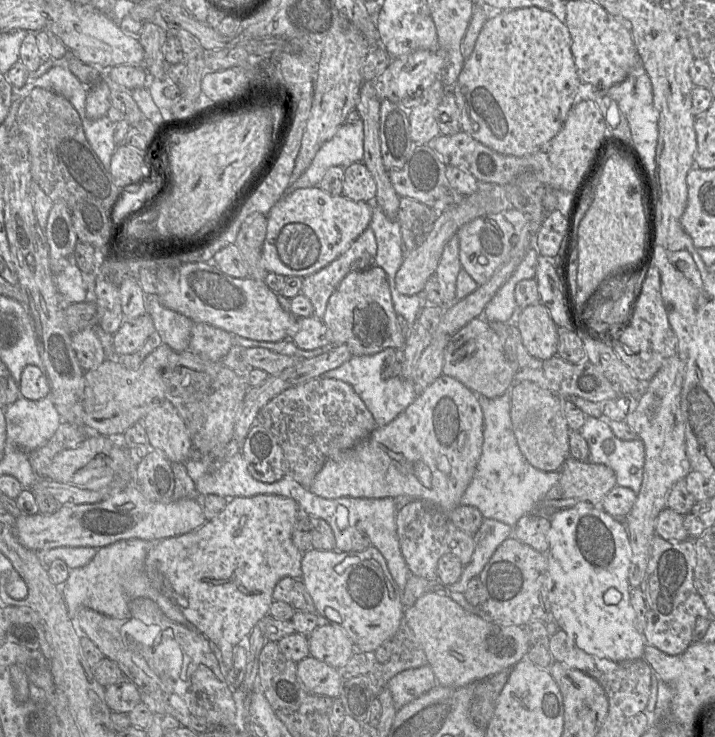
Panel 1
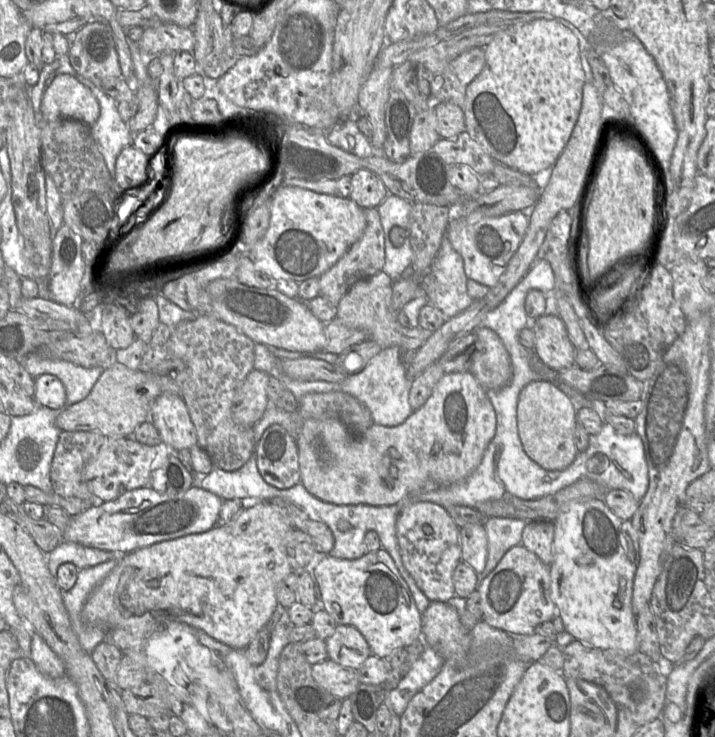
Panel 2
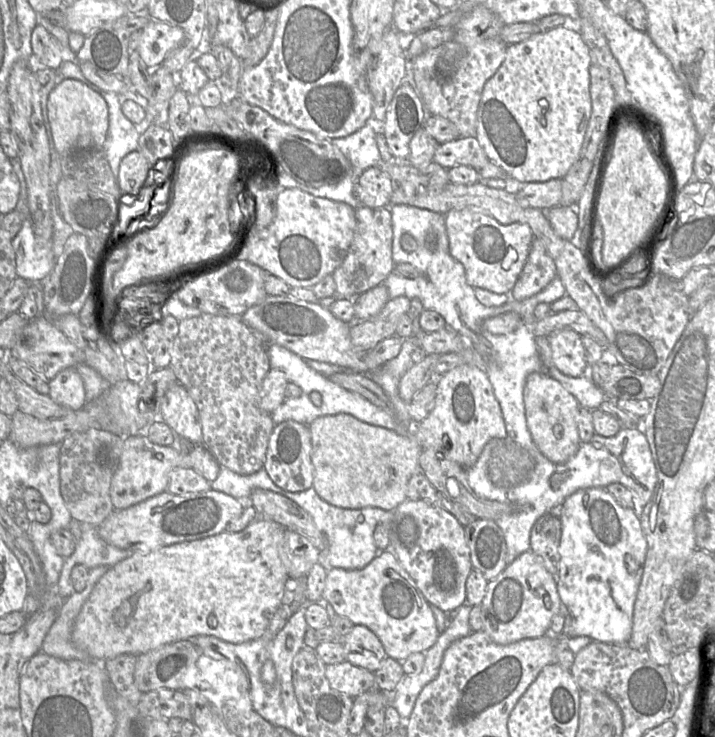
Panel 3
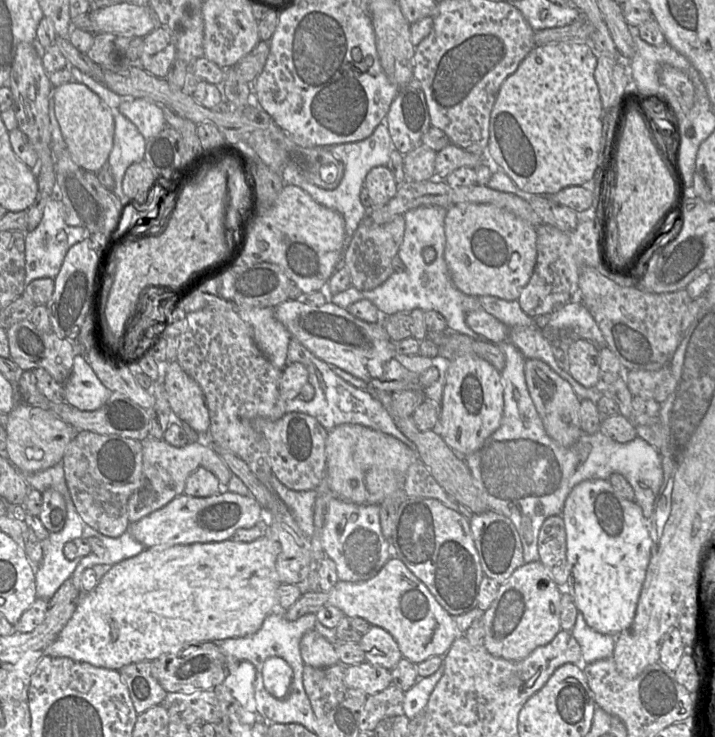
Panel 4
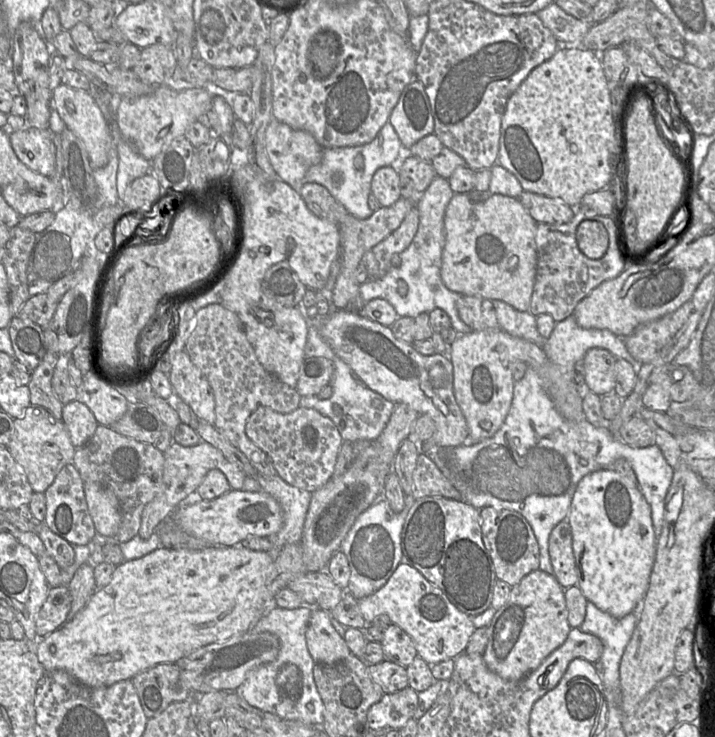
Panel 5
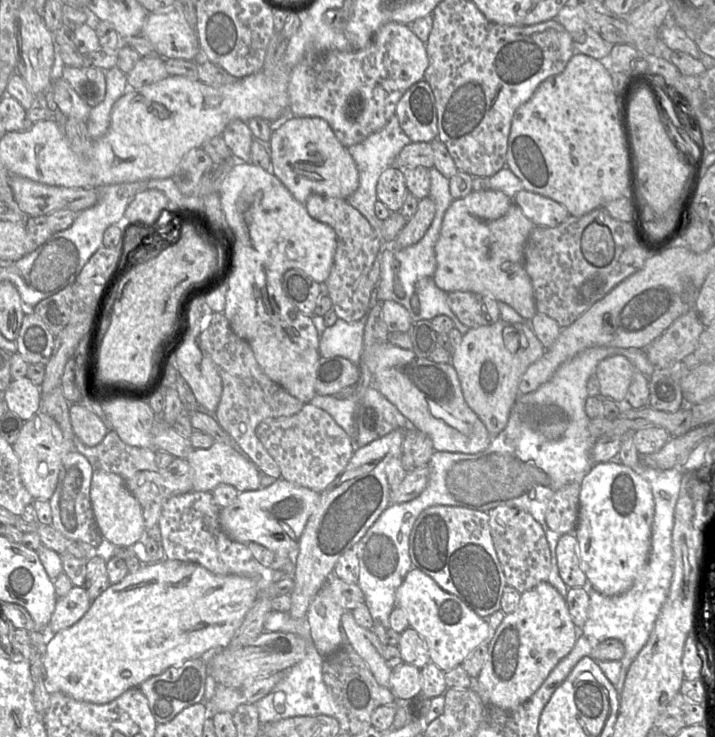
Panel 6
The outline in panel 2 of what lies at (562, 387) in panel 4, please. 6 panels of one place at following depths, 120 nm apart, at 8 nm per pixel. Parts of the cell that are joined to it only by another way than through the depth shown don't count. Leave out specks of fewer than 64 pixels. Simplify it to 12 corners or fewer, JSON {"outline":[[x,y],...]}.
{"outline":[[536,380],[520,392],[525,453],[560,471],[578,451],[577,408],[558,386]]}

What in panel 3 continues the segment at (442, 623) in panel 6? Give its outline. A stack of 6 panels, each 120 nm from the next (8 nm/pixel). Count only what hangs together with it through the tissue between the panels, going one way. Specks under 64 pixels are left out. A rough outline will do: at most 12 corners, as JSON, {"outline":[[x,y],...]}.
{"outline":[[395,554],[328,570],[321,599],[399,662],[440,634]]}

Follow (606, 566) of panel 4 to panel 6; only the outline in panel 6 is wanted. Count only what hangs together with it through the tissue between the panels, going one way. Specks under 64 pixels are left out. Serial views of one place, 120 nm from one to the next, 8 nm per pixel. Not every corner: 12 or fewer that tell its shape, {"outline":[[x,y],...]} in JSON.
{"outline":[[617,459],[581,482],[574,531],[594,589],[617,596],[648,560],[650,484]]}

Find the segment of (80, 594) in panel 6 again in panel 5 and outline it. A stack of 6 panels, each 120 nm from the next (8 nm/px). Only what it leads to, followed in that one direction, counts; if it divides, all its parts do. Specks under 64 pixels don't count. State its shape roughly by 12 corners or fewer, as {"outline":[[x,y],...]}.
{"outline":[[68,586],[50,588],[36,617],[46,637],[68,620]]}

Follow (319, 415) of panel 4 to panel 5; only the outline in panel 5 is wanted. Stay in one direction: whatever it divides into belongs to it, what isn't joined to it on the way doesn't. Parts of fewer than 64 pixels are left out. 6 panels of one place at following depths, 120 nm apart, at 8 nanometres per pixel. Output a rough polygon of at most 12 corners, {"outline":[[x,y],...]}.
{"outline":[[310,328],[305,358],[332,361],[333,393],[299,407],[331,419],[344,441],[375,440],[396,404],[369,389]]}

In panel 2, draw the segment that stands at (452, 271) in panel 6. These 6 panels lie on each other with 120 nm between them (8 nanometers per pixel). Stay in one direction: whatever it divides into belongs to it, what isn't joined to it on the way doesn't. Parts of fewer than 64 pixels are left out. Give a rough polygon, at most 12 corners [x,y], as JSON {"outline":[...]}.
{"outline":[[528,211],[453,217],[446,234],[468,279],[497,284]]}

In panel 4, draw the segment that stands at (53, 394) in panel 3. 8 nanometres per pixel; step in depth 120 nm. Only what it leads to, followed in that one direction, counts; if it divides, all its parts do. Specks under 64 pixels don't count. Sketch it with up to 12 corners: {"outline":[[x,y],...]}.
{"outline":[[81,353],[64,401],[94,411],[111,395]]}

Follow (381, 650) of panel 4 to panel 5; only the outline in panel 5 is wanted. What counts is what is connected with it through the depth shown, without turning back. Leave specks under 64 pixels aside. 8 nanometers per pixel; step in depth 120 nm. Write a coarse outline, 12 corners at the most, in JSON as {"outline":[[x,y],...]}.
{"outline":[[395,624],[380,642],[384,661],[407,667],[417,657],[411,637]]}

